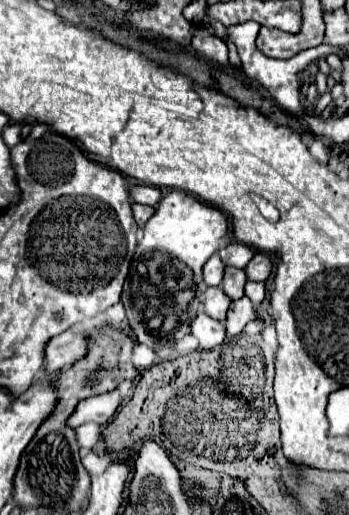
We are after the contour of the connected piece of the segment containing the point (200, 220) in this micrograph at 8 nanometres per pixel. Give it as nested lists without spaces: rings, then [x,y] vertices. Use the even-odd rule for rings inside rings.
[[[173,190],[159,200],[159,204],[155,206],[155,214],[147,220],[143,230],[145,234],[143,234],[143,240],[139,242],[141,248],[137,248],[133,262],[129,266],[121,300],[127,310],[129,326],[133,328],[137,340],[155,350],[161,350],[161,348],[169,348],[175,340],[183,338],[189,332],[189,322],[197,312],[201,294],[205,292],[201,268],[217,252],[219,238],[227,234],[227,216],[221,210],[199,202],[187,192]]]

